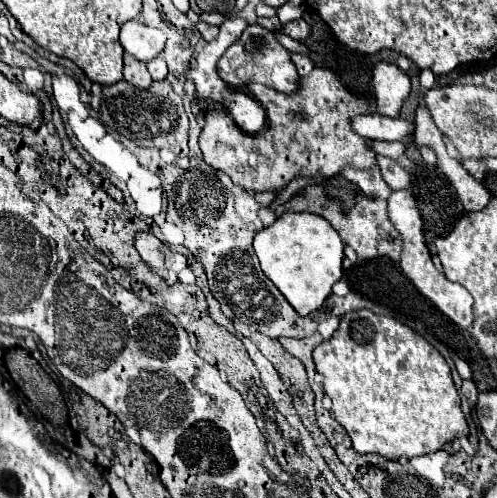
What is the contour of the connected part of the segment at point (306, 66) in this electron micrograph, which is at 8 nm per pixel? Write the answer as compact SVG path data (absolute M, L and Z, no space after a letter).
M290 52L290 54L292 54L292 62L296 62L296 70L298 70L300 76L306 76L314 68L314 64L310 62L308 56L302 56L302 54L296 54L296 52Z

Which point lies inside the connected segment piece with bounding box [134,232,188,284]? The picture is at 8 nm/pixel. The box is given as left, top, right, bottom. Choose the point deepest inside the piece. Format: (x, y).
(166, 263)

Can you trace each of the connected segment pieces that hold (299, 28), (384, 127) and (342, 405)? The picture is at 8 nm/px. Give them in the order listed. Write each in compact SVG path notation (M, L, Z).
M292 20L292 22L286 22L282 26L282 30L294 38L294 40L304 40L308 34L310 34L310 26L304 22L304 20Z
M368 114L356 116L352 124L352 128L358 130L360 136L370 140L402 140L414 134L414 122L406 118L386 118L378 114Z
M370 310L344 314L332 338L314 348L314 364L316 372L324 376L324 392L332 400L332 416L344 426L354 450L360 454L374 452L388 460L398 460L402 456L414 458L438 452L444 444L468 436L468 424L460 410L460 396L454 388L450 366L432 344L394 318Z

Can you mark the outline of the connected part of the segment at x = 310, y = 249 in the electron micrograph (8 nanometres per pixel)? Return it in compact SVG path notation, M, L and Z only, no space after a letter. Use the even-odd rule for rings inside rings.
M284 212L272 226L262 228L254 236L254 250L262 272L300 316L308 316L312 310L320 308L330 294L332 284L342 278L344 244L336 230L316 214Z

